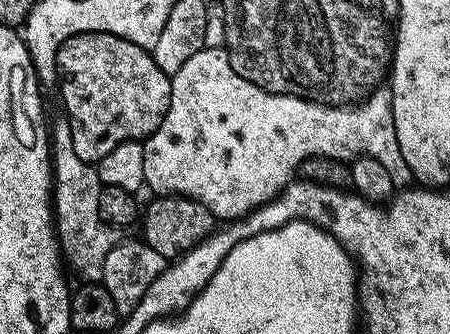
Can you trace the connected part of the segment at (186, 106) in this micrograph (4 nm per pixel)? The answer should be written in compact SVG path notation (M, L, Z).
M203 48L195 53L181 69L171 77L173 86L171 87L171 103L163 123L149 137L144 138L143 144L143 175L145 176L145 185L150 189L153 195L172 195L175 197L192 197L194 201L203 203L207 211L211 211L213 216L225 223L232 223L238 219L244 219L255 209L269 204L284 190L289 184L291 178L300 170L301 164L310 161L315 157L324 157L338 163L352 162L354 157L374 157L387 167L391 174L394 186L401 187L410 180L411 174L403 155L399 151L399 143L395 135L395 119L393 118L393 91L389 87L381 87L368 94L360 103L352 107L338 107L335 105L323 105L321 102L308 101L301 97L292 97L288 93L268 93L266 89L261 89L255 83L243 79L235 74L235 69L231 67L229 53L225 49L207 49Z

